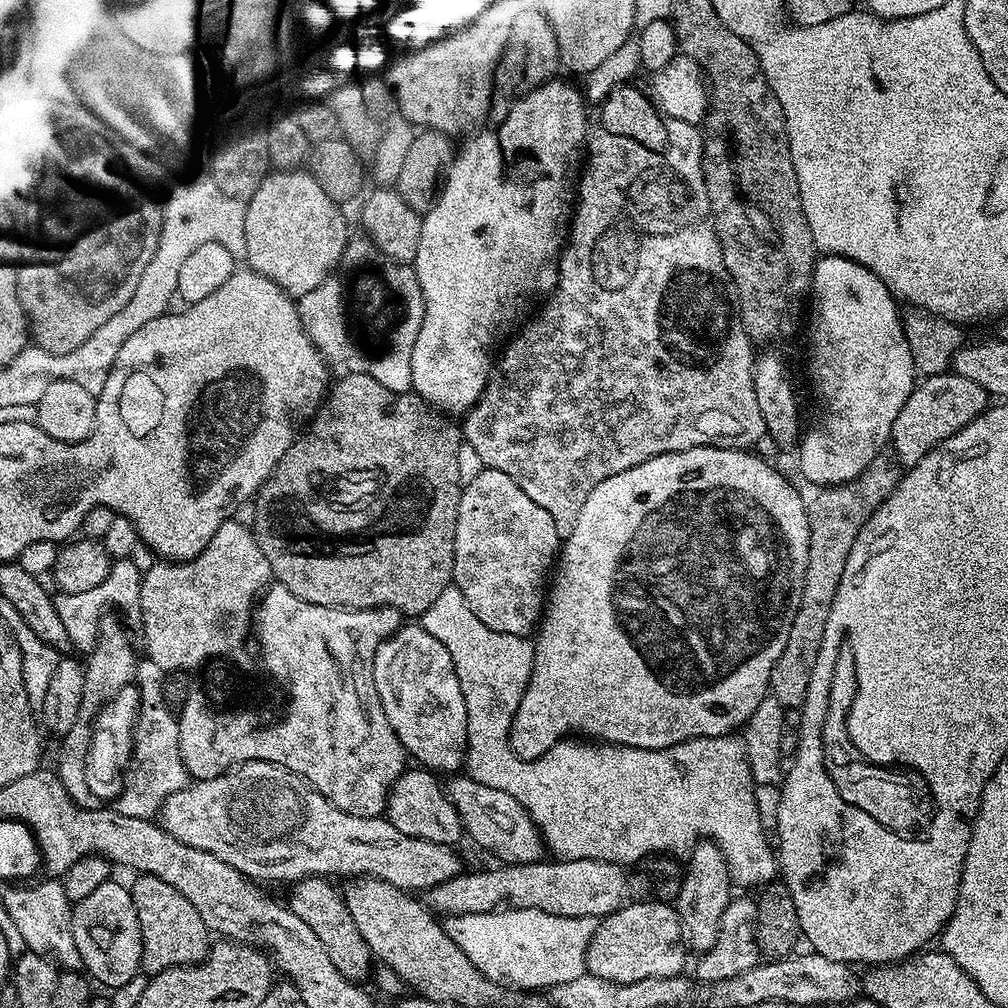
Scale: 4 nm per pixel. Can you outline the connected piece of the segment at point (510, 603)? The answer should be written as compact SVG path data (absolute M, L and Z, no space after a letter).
M484 468L463 485L458 502L452 584L462 590L470 610L474 610L490 630L527 637L537 627L546 607L546 589L561 547L562 537L554 530L554 518L550 518L538 502L533 502L514 478L502 474L502 470Z

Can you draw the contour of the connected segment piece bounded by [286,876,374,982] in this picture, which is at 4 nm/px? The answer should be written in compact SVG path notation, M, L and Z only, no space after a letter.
M304 876L289 887L292 889L288 892L286 903L289 910L298 914L298 918L302 918L302 922L306 922L310 930L314 930L318 942L322 942L322 947L326 949L330 962L334 962L338 974L353 982L364 982L373 971L374 957L370 946L366 946L366 938L362 938L358 931L354 918L350 918L350 910L346 910L341 889L332 884L335 883L323 876Z

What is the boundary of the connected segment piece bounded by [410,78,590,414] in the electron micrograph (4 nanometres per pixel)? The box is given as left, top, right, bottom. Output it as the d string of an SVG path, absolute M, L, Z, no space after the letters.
M553 78L546 84L525 91L521 95L524 97L505 114L497 132L480 132L477 136L470 137L461 148L459 145L458 151L453 155L446 169L446 175L442 180L442 191L437 195L436 203L428 212L423 213L420 221L418 254L414 267L418 274L418 286L422 286L426 314L422 318L422 330L418 330L418 342L414 342L414 358L410 358L412 392L445 414L453 414L452 412L467 414L479 402L494 371L494 357L498 349L533 315L537 305L556 289L558 257L566 240L566 225L570 220L570 205L574 200L574 184L573 181L572 184L568 181L568 163L579 152L581 155L590 127L590 112L584 109L585 93L579 87L576 89L574 85L560 79Z

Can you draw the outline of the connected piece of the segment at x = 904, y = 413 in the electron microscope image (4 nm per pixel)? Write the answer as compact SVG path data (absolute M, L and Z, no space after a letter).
M949 370L937 376L923 377L913 387L910 398L906 398L906 406L902 406L902 410L898 410L898 418L894 418L890 448L894 453L895 459L905 469L913 468L923 456L930 454L930 450L934 450L938 445L949 440L954 434L958 434L958 430L962 430L970 422L974 422L974 418L981 416L984 409L989 407L989 404L988 391L982 386L970 382L970 378L962 378L957 372Z

